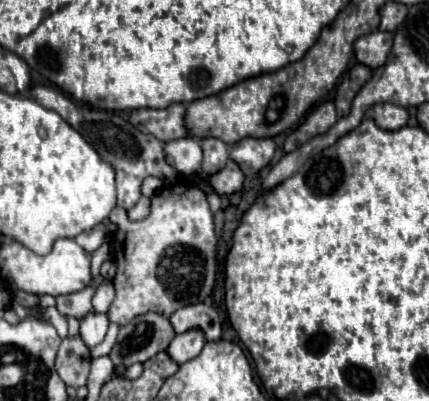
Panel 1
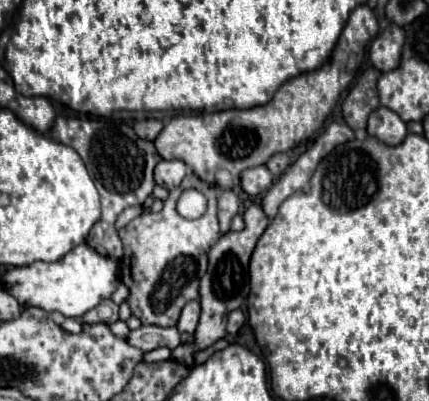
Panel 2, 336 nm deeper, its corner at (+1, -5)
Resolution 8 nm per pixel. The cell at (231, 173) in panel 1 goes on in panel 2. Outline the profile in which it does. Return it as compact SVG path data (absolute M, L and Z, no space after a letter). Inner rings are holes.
M261 165L261 167L255 167L255 169L243 171L243 175L241 175L241 189L245 193L249 193L251 197L257 197L265 189L269 189L273 185L273 181L275 181L275 175L265 165Z

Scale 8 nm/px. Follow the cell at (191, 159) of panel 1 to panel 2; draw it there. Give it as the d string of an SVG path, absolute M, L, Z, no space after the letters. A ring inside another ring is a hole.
M177 159L159 161L157 167L155 167L155 183L171 191L171 189L179 187L185 173L187 173L187 167L185 167L183 161L177 161Z

